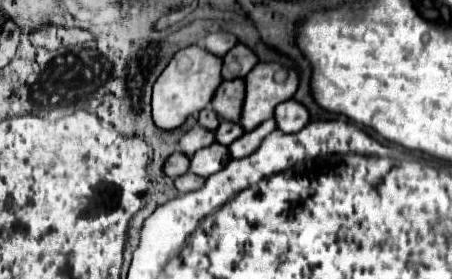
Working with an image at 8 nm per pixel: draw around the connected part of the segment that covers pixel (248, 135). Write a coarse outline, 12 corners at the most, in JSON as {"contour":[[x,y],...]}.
{"contour":[[265,120],[245,132],[231,146],[231,158],[253,154],[263,138],[275,130],[275,120]]}

